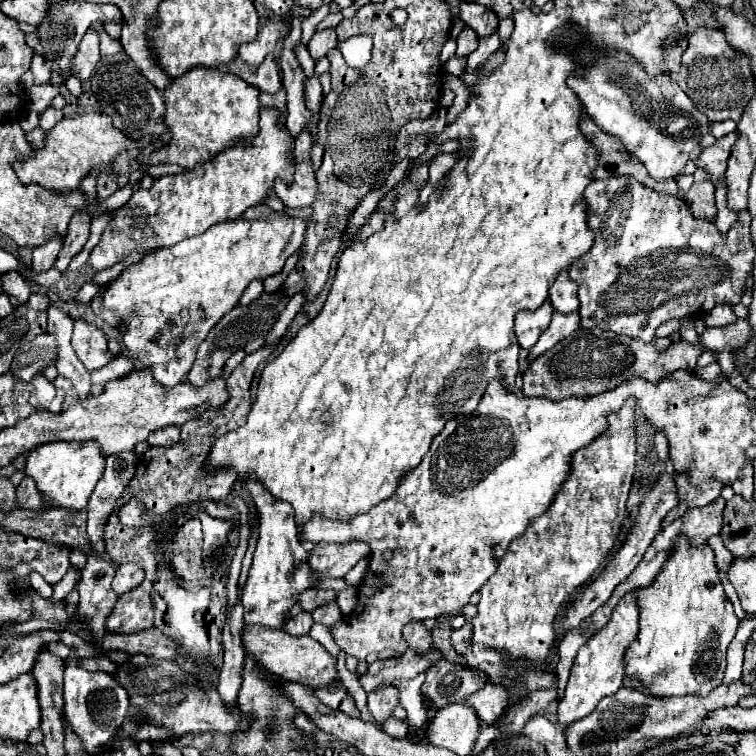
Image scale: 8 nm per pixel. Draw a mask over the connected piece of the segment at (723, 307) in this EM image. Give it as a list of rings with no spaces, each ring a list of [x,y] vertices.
[[[719,304],[719,306],[715,306],[715,308],[705,316],[707,326],[719,326],[719,328],[729,326],[729,324],[733,324],[735,320],[737,320],[737,316],[733,314],[733,308],[731,308],[729,304]]]

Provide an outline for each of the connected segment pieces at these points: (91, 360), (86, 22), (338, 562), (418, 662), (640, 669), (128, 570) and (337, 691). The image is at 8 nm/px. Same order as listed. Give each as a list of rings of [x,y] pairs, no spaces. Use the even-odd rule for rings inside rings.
[[[75,320],[71,344],[73,344],[77,358],[83,362],[83,366],[89,372],[103,368],[113,358],[113,354],[107,348],[105,332],[99,326],[89,324],[85,320]]]
[[[49,2],[49,16],[37,26],[39,32],[39,40],[43,46],[43,58],[47,60],[57,60],[57,70],[65,76],[65,72],[69,72],[69,60],[73,60],[73,56],[77,54],[77,48],[81,44],[83,34],[87,32],[87,28],[93,22],[105,22],[105,20],[117,20],[121,22],[121,10],[113,4],[91,4],[91,2]]]
[[[363,542],[317,544],[309,552],[309,566],[321,576],[343,578],[361,558],[369,558],[369,546]]]
[[[431,648],[431,652],[425,654],[407,650],[401,658],[378,659],[369,665],[369,674],[361,676],[361,686],[365,688],[365,692],[373,692],[383,682],[391,684],[397,678],[411,680],[421,672],[427,672],[433,664],[441,660],[443,656],[437,652],[437,648]]]
[[[679,536],[669,560],[657,578],[637,594],[637,602],[641,606],[641,630],[627,650],[625,674],[635,674],[655,696],[705,696],[723,682],[727,666],[725,652],[737,632],[739,620],[733,614],[733,604],[725,596],[719,580],[719,568],[715,566],[715,554],[707,542],[695,546],[685,536]]]
[[[123,564],[113,578],[113,590],[117,594],[129,592],[137,588],[143,582],[143,578],[145,578],[145,572],[137,564]]]
[[[343,686],[333,688],[333,690],[319,688],[319,690],[315,690],[315,694],[321,698],[321,702],[323,702],[323,704],[327,704],[327,706],[329,706],[329,708],[333,708],[333,710],[337,710],[337,708],[339,708],[339,704],[341,704],[341,700],[345,698],[345,688],[343,688]]]

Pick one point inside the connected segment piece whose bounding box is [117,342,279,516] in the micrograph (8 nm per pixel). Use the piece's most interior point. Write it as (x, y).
(168, 472)

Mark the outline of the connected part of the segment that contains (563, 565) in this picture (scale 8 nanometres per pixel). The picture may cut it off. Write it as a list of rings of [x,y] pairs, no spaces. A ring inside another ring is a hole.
[[[627,400],[617,414],[607,418],[609,426],[589,446],[575,450],[571,456],[571,474],[555,494],[549,510],[529,522],[527,530],[515,538],[509,548],[495,546],[497,572],[479,590],[479,612],[473,622],[473,642],[485,648],[495,648],[511,656],[543,662],[555,644],[553,622],[561,606],[567,604],[593,578],[593,572],[605,562],[613,548],[619,528],[625,520],[625,502],[635,470],[635,400]]]

